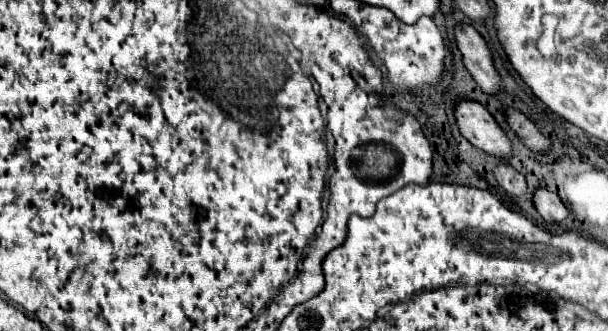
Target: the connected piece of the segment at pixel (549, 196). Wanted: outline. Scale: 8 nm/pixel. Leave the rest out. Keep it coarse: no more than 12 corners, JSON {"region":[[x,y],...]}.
{"region":[[537,189],[533,201],[549,223],[561,223],[571,211],[557,193]]}

